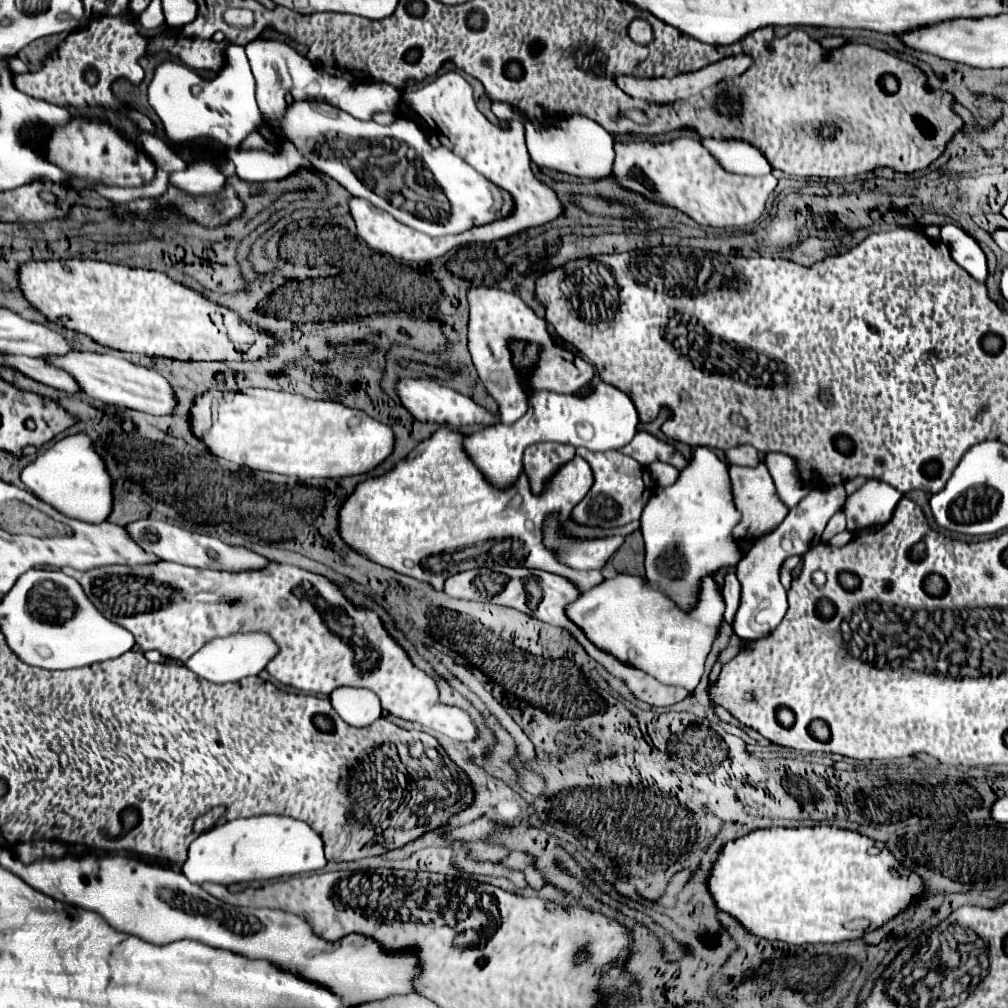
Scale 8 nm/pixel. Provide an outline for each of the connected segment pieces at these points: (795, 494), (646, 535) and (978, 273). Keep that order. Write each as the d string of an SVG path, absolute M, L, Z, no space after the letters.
M767 453L764 461L771 477L773 477L775 487L777 487L779 499L789 509L795 507L809 493L809 489L805 489L801 479L799 479L795 461L783 453Z
M697 447L695 457L681 471L679 479L669 487L659 487L641 515L645 577L683 609L695 603L695 591L699 591L703 575L737 565L741 559L741 551L731 539L731 529L739 523L739 511L733 505L727 469L727 463L711 449Z
M949 223L941 227L941 241L949 247L951 259L955 259L955 263L959 263L973 279L987 279L985 253L969 233L965 233L959 225Z

